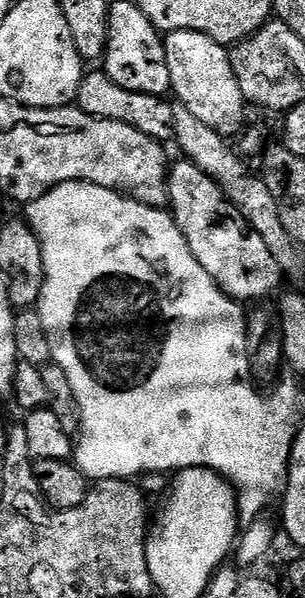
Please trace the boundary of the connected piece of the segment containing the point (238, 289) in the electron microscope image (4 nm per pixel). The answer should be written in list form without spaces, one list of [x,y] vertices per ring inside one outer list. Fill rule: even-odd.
[[[182,158],[179,161],[179,164],[171,163],[168,168],[168,208],[196,262],[208,270],[220,290],[231,300],[269,301],[269,296],[273,297],[284,284],[280,266],[276,258],[272,258],[272,250],[268,250],[264,238],[260,238],[260,234],[252,230],[244,217],[234,209],[234,204],[215,180],[208,178],[208,174],[204,174],[204,170],[200,170],[200,166],[191,160]]]

